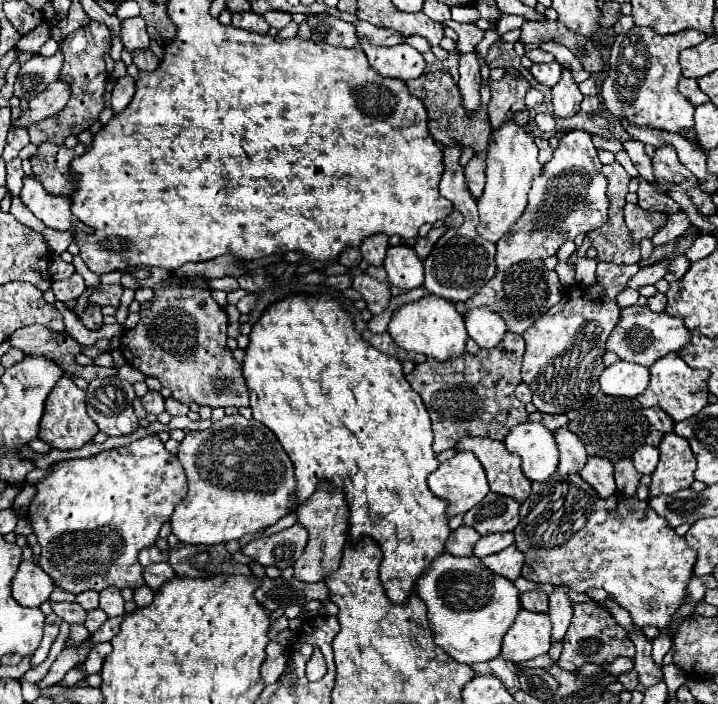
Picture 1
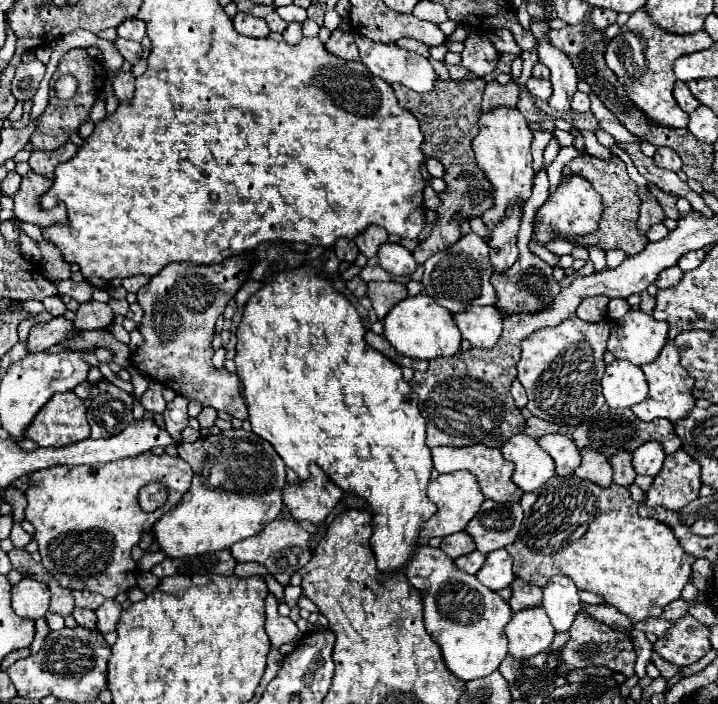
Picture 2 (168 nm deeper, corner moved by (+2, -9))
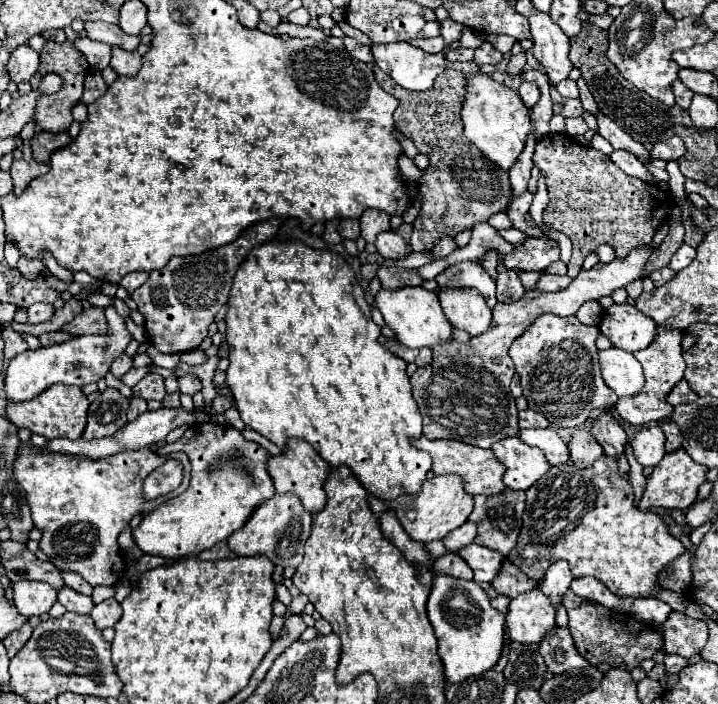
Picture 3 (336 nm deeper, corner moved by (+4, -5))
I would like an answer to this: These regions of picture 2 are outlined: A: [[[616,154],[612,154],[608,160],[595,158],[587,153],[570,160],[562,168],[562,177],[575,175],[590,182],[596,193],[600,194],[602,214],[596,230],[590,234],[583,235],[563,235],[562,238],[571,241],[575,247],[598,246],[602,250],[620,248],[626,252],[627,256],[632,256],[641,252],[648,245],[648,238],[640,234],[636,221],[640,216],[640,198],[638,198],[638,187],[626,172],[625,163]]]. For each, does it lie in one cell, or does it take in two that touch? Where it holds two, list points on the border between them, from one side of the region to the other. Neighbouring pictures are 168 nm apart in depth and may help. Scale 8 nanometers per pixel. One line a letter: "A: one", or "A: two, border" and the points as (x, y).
A: one

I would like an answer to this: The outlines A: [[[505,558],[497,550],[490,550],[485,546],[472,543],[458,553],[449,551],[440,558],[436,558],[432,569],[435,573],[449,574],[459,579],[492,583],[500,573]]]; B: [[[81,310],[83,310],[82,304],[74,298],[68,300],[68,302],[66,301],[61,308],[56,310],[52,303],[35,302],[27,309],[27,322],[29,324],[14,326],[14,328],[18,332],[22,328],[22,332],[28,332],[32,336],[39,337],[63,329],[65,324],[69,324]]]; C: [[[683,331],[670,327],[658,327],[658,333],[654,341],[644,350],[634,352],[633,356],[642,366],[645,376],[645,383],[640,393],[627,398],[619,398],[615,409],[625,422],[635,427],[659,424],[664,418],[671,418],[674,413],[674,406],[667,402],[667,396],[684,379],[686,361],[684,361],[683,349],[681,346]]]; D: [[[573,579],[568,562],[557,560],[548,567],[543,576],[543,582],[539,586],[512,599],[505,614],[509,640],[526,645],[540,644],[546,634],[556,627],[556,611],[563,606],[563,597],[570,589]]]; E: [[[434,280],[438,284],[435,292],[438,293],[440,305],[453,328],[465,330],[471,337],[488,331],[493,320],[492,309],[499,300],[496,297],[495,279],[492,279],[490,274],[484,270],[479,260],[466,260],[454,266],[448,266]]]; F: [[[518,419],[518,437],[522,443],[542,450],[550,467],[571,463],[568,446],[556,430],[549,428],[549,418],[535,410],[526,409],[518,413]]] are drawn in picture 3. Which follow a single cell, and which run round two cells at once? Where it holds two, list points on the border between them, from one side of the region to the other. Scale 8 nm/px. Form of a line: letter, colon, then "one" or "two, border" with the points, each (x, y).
A: two, border (459, 553), (472, 571), (473, 578)
B: two, border (55, 310), (48, 319), (37, 323), (29, 323)
C: one
D: two, border (538, 586), (547, 598), (556, 610)
E: two, border (438, 293), (442, 289), (450, 287), (474, 288), (485, 299), (485, 302), (491, 309)
F: two, border (548, 428), (533, 428), (519, 429)

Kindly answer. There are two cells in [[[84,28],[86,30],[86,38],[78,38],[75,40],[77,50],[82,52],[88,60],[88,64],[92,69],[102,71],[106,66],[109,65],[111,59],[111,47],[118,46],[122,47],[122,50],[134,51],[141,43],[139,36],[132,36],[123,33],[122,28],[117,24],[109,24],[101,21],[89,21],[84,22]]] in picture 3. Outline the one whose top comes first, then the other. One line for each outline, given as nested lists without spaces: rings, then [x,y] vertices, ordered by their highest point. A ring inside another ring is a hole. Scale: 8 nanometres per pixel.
[[[101,21],[84,22],[87,38],[110,47],[122,47],[122,50],[134,51],[141,43],[139,36],[132,36],[123,33],[122,28],[117,24],[109,24]]]
[[[78,38],[75,40],[77,50],[82,52],[92,69],[102,71],[109,65],[111,59],[111,47],[90,38]]]

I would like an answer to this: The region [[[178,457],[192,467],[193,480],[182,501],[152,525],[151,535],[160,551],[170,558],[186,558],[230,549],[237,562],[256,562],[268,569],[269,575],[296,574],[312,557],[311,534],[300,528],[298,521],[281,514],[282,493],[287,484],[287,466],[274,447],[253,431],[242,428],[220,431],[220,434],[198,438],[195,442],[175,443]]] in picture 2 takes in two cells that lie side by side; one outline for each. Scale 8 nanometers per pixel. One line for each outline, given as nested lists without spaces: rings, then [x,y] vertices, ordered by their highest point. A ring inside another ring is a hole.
[[[242,428],[198,438],[195,442],[175,443],[178,457],[192,467],[193,480],[182,501],[152,525],[151,535],[160,551],[170,558],[186,558],[230,549],[236,542],[251,538],[265,529],[282,511],[282,493],[287,484],[287,466],[274,447],[253,431]]]
[[[280,513],[275,520],[265,526],[263,531],[254,534],[251,538],[233,544],[230,552],[235,559],[235,563],[256,562],[263,564],[268,569],[269,575],[280,574],[280,572],[291,575],[296,574],[311,559],[313,553],[309,545],[311,537],[309,532],[300,528],[298,521]]]

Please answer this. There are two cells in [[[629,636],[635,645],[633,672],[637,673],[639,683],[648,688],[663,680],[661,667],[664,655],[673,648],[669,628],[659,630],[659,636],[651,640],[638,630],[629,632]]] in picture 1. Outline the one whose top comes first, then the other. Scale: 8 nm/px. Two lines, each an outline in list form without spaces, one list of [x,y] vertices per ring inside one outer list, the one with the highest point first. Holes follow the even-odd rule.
[[[669,628],[659,630],[659,636],[656,636],[652,640],[652,659],[657,667],[662,667],[664,661],[664,655],[673,648],[672,636],[669,634]]]
[[[638,630],[629,632],[629,636],[635,645],[633,672],[637,673],[639,683],[648,688],[663,680],[661,668],[657,667],[652,659],[652,640]]]

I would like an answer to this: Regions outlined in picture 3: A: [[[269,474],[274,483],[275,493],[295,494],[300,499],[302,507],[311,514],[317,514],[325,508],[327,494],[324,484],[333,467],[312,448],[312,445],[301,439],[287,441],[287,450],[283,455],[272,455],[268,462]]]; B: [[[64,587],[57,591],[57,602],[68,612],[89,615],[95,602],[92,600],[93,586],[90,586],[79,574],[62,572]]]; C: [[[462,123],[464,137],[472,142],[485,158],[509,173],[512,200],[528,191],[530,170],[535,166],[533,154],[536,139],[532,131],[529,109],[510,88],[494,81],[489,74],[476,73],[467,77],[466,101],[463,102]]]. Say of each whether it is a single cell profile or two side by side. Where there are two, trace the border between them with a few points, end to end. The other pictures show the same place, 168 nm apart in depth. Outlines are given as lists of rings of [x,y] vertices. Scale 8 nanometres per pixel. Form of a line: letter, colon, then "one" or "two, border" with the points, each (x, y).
A: one
B: two, border (64, 585), (77, 591), (90, 596)
C: two, border (531, 130), (528, 133), (523, 149), (511, 166), (509, 173)

